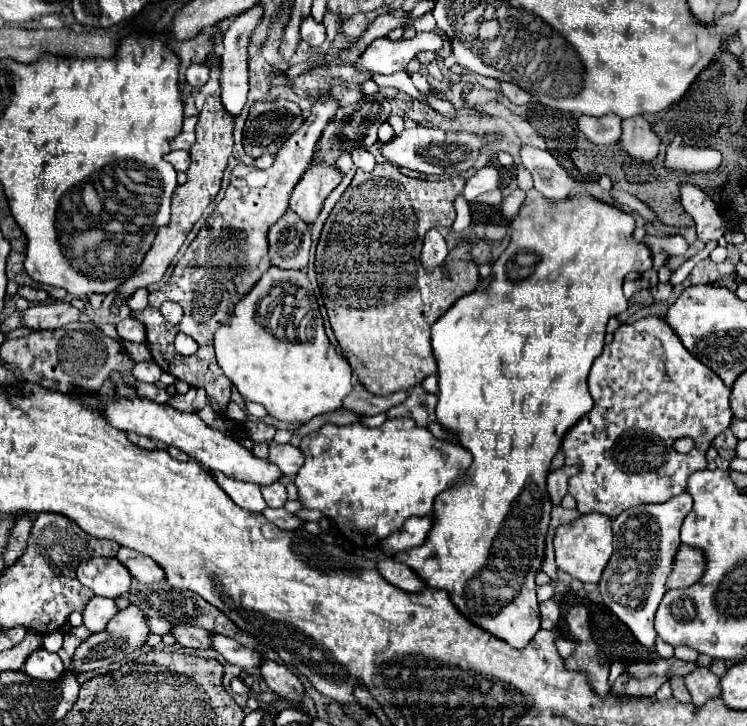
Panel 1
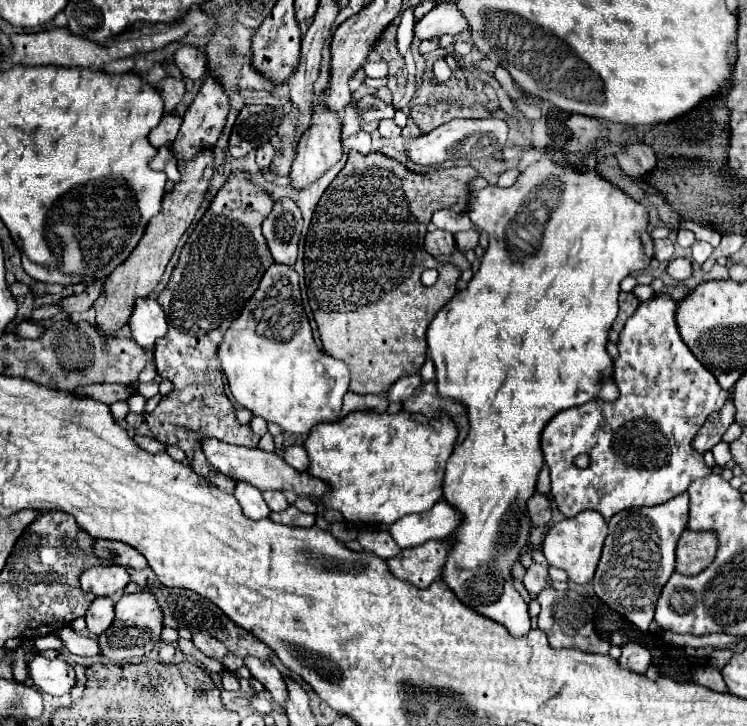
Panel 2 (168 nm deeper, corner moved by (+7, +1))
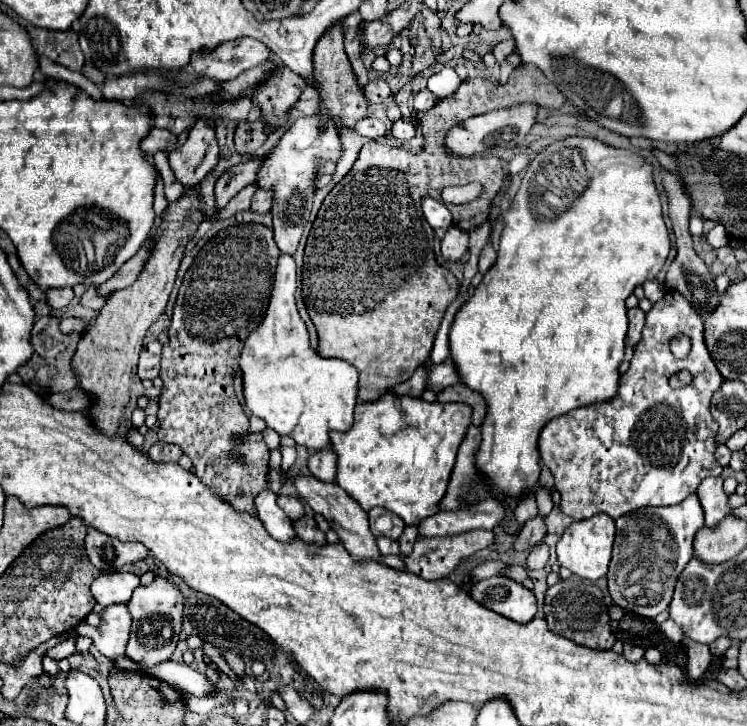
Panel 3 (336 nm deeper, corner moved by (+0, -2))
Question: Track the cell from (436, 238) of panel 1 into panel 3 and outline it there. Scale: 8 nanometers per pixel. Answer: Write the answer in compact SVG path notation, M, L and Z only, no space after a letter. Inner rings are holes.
M451 226L445 234L445 238L441 240L443 258L449 262L457 262L467 248L469 248L469 234L461 232L457 226Z

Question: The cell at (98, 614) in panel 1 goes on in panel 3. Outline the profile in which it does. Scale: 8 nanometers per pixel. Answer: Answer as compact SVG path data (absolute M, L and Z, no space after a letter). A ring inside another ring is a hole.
M109 606L101 612L101 626L93 628L89 624L81 624L77 628L77 636L89 636L95 648L115 662L119 670L135 672L137 666L125 658L125 646L131 634L131 614L127 606Z

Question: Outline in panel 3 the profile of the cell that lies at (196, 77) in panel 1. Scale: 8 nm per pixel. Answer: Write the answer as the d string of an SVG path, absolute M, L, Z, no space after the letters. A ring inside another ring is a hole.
M239 38L223 42L209 54L195 54L189 66L197 74L205 74L215 80L227 80L237 78L251 66L259 66L259 62L265 62L267 58L271 58L271 50L267 44L253 38Z

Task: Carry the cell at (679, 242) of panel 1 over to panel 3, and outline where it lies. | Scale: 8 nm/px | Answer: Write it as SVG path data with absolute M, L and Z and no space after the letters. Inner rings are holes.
M717 224L713 230L709 230L707 240L709 240L709 244L711 244L713 248L721 248L721 246L729 246L729 244L731 244L731 236L729 236L729 232L725 230L723 224Z

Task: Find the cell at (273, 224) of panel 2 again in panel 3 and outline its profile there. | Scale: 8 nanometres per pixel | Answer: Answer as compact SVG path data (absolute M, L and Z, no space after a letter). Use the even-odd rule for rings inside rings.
M305 116L291 124L285 136L277 142L275 154L267 158L263 170L259 170L259 180L263 180L265 188L273 192L273 234L279 250L283 254L295 254L303 226L309 218L313 196L315 196L315 180L321 168L329 164L337 164L341 158L341 136L335 122L327 120L321 124L319 116ZM325 126L325 130L321 130Z

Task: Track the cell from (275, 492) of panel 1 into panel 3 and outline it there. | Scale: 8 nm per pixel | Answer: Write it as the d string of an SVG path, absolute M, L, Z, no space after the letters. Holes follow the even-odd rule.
M279 496L277 498L279 506L283 508L283 512L287 512L287 516L291 520L299 520L301 516L305 516L305 508L303 508L303 502L299 498L293 498L293 496Z

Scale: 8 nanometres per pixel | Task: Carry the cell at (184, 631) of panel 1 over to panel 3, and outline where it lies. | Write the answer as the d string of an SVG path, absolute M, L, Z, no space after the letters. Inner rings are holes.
M223 652L223 658L227 660L229 668L231 668L239 678L245 676L245 662L243 662L235 652Z

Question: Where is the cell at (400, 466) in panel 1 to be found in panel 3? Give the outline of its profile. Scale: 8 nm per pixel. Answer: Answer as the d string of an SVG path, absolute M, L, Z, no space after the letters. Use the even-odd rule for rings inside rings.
M383 394L377 402L363 402L355 408L355 422L349 432L331 432L331 446L339 458L337 484L363 510L375 506L387 508L405 524L419 524L423 518L439 512L439 500L447 490L447 482L455 464L457 448L471 424L471 406L463 402L425 402L423 398Z

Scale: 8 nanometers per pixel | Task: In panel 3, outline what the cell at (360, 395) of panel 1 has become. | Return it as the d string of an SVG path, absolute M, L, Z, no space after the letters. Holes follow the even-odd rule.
M447 358L445 362L441 362L437 366L431 366L431 386L429 388L441 392L443 388L459 384L459 382L461 380L459 380L457 368L455 368L455 362L451 358Z

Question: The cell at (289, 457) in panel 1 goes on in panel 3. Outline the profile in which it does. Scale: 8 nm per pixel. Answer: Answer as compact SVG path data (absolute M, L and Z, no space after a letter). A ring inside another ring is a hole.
M331 448L315 452L309 458L309 470L311 470L311 474L317 480L335 482L335 476L337 476L337 454Z

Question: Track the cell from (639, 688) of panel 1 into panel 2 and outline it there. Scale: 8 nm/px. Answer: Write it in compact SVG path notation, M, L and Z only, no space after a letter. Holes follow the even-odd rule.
M626 643L622 647L622 655L620 655L618 663L620 663L620 667L624 667L628 671L646 675L648 667L650 667L650 651L638 643Z

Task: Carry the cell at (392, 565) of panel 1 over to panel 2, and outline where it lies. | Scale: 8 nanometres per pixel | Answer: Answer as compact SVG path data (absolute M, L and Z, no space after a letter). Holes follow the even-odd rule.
M448 539L426 541L420 547L404 549L396 557L388 559L388 569L396 579L408 581L414 587L428 587L440 579L440 571L446 561Z

